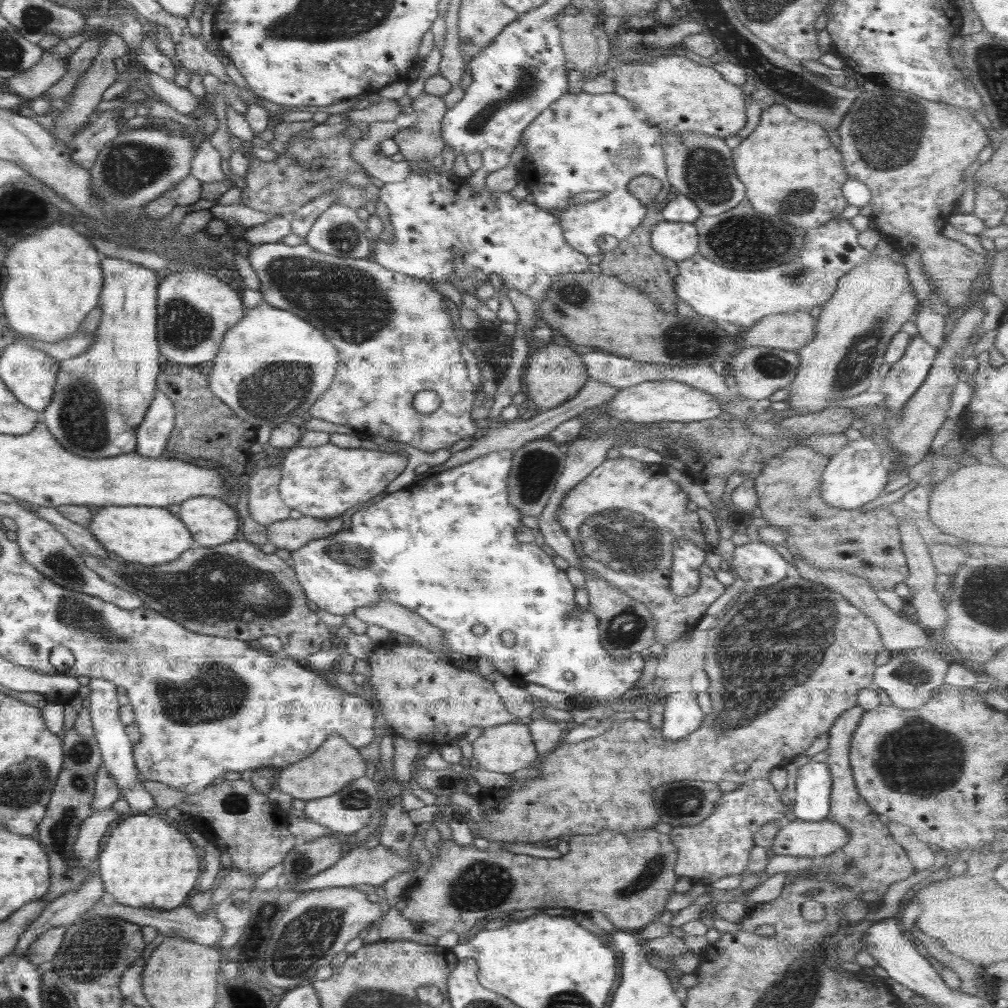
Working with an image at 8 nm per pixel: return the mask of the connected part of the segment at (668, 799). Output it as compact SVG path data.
M674 780L654 788L660 821L671 827L693 828L714 812L722 796L714 781Z

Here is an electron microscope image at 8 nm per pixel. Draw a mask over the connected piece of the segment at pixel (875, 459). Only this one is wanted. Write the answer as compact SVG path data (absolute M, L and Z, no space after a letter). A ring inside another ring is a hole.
M870 438L848 441L844 447L840 447L829 458L826 469L822 471L820 497L824 502L842 509L860 509L864 504L878 498L889 482L887 467L878 449L880 448Z

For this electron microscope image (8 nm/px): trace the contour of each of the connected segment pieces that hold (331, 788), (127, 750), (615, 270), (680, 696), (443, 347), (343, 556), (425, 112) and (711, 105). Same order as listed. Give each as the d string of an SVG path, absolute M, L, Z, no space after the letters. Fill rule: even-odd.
M329 735L324 741L322 746L307 758L290 764L289 767L280 768L276 776L276 788L290 794L294 799L316 800L340 792L349 782L365 775L368 764L364 762L358 750L346 743L344 736Z
M88 678L86 684L90 687L90 707L87 708L94 729L94 736L100 746L101 757L108 773L116 779L120 797L124 795L128 809L136 813L144 813L155 807L152 795L144 788L143 778L136 770L133 758L133 745L130 736L125 732L125 725L119 718L119 703L117 702L117 686L103 679Z
M658 204L650 206L650 212L646 212L646 217L634 230L633 234L620 240L618 246L611 252L604 252L600 262L602 274L611 278L619 278L625 286L632 286L640 289L645 296L656 298L653 302L658 302L666 312L678 313L678 306L675 300L678 298L676 290L673 288L674 278L679 274L677 262L658 255L651 246L651 231L660 222L660 210Z
M680 691L665 700L664 721L660 728L664 739L677 741L701 728L705 714L697 702L696 693Z
M279 241L256 245L251 247L248 259L262 283L264 302L305 319L322 331L338 352L339 363L334 379L308 409L307 417L349 426L359 435L378 435L408 443L427 453L440 448L451 449L456 442L471 438L478 432L472 419L475 386L468 381L466 361L461 356L461 343L454 335L450 309L444 303L444 295L436 291L431 282L390 271L370 258L351 259L322 254L307 244L289 246ZM422 390L438 394L440 405L434 412L426 414L412 408L414 396Z
M510 449L491 452L482 455L477 459L470 460L468 463L459 464L452 468L446 469L434 475L423 486L406 488L406 490L398 490L398 492L388 493L379 502L360 509L351 516L351 527L338 531L333 535L320 540L312 540L303 548L291 551L291 558L293 562L293 569L296 573L298 582L304 589L304 594L308 600L318 605L318 608L324 609L328 612L347 615L354 614L354 609L358 609L376 601L390 601L406 607L412 612L416 612L427 620L432 626L439 628L442 632L444 646L451 652L458 652L464 656L468 656L470 661L476 661L482 656L490 658L490 662L494 665L496 670L502 672L504 676L508 677L513 683L520 683L521 685L537 684L545 686L550 689L550 692L558 694L561 702L569 707L581 707L582 709L590 709L595 707L605 707L607 704L612 704L619 699L630 688L634 688L636 680L642 676L644 670L644 663L646 661L645 655L638 654L635 658L628 659L614 659L600 643L598 615L590 611L590 608L584 611L578 610L576 605L574 585L568 580L565 570L554 565L552 561L552 553L545 547L536 545L534 541L530 543L522 543L516 539L516 528L522 526L522 513L512 507L508 503L508 472L512 466L512 458L514 451ZM474 626L484 626L486 633L484 636L474 635L472 628ZM502 632L512 632L516 636L516 642L513 646L506 646L500 637Z
M426 91L412 99L411 107L416 123L411 127L399 127L391 139L398 144L405 160L431 160L445 147L441 122L449 108L443 97Z
M670 55L646 62L635 60L610 69L608 74L614 79L613 92L617 92L618 95L632 102L634 109L642 111L646 115L648 123L656 125L660 128L660 132L668 131L668 129L672 129L676 133L692 131L725 139L728 136L736 135L736 132L742 130L747 122L746 103L749 98L744 94L740 85L730 83L714 68L700 65L687 57Z

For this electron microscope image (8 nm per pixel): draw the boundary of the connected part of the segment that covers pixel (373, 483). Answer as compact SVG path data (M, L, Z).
M332 443L317 447L296 446L290 449L280 467L281 479L279 494L286 506L298 510L303 516L314 518L334 518L340 516L358 504L366 504L380 492L387 490L389 484L402 473L408 462L408 453L390 453L385 451L367 450L362 447L342 448Z

